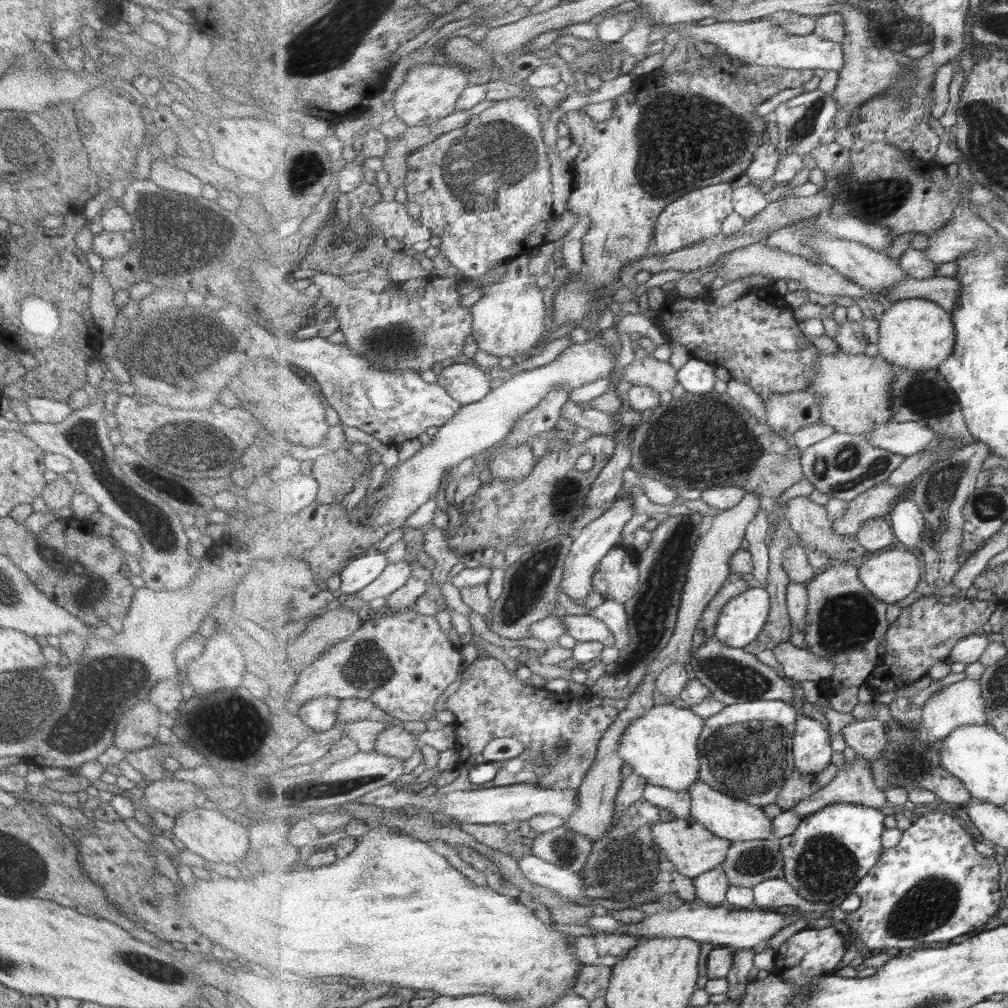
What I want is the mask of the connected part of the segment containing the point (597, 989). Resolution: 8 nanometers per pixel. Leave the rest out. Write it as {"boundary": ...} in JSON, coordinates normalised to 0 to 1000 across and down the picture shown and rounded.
{"boundary":[[[579,957],[569,984],[584,993],[602,988],[608,959]]]}

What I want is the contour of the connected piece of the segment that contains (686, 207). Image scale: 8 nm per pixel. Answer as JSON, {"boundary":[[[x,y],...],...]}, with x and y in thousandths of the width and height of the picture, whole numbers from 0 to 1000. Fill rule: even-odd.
{"boundary":[[[725,182],[708,183],[685,190],[664,202],[654,214],[648,232],[653,250],[672,250],[699,237],[705,237],[706,234],[715,233],[719,218],[728,211],[728,188]]]}

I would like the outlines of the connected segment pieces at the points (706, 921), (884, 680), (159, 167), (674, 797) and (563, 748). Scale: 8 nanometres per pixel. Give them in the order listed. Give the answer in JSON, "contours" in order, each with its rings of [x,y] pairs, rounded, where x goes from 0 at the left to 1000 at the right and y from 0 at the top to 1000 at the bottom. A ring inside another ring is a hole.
{"contours":[[[[692,893],[680,895],[667,904],[655,904],[644,908],[634,917],[622,917],[612,913],[608,908],[589,909],[578,918],[588,920],[595,926],[617,927],[646,931],[687,931],[695,936],[702,935],[708,938],[723,939],[726,942],[749,940],[757,933],[767,931],[773,923],[781,921],[781,913],[776,906],[765,902],[746,900],[743,902],[727,902],[723,899],[703,899]]],[[[924,591],[910,594],[893,607],[890,617],[880,625],[878,647],[874,649],[865,671],[857,679],[866,689],[890,686],[920,670],[926,659],[939,656],[945,642],[956,633],[974,626],[991,599],[956,591]]],[[[150,160],[148,178],[152,183],[176,192],[184,194],[197,194],[199,192],[199,181],[191,177],[189,173],[176,169],[172,165],[166,165],[164,161]]],[[[643,779],[639,786],[639,793],[654,802],[664,804],[672,813],[687,812],[687,790],[682,784],[672,786],[656,779]]],[[[493,653],[471,654],[457,670],[453,687],[441,695],[442,704],[451,710],[449,718],[454,730],[451,744],[457,746],[459,754],[452,758],[454,771],[434,786],[445,788],[519,777],[553,784],[573,783],[590,756],[595,734],[615,705],[604,695],[588,701],[578,700],[577,693],[582,691],[571,692],[563,687],[549,688],[541,683],[530,683],[515,675]],[[497,731],[514,732],[522,740],[519,748],[509,754],[498,755],[490,773],[478,779],[463,774],[471,759],[483,755],[478,748],[485,736]],[[536,748],[542,752],[540,757],[534,756]]]]}

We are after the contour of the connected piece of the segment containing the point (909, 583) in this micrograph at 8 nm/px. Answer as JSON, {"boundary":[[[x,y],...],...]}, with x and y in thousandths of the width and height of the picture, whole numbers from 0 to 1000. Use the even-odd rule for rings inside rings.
{"boundary":[[[887,543],[862,550],[851,558],[851,561],[854,577],[858,579],[858,582],[866,591],[880,597],[880,599],[892,598],[896,593],[900,593],[902,589],[906,589],[910,585],[912,577],[917,573],[912,554],[906,548],[890,546]]]}

